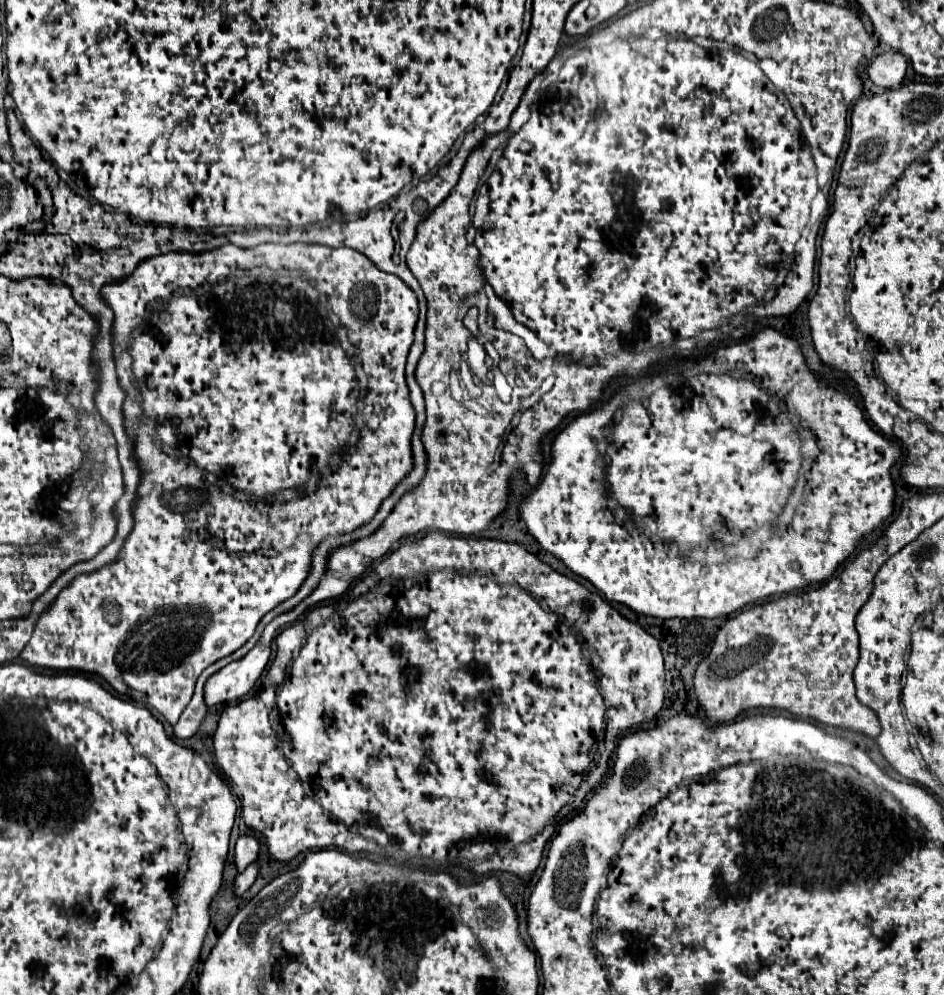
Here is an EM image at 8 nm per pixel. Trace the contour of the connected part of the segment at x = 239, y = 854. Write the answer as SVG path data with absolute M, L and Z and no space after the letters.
M242 835L236 841L236 851L234 851L238 871L242 871L252 861L256 861L258 853L260 853L260 841L258 841L258 837L256 835Z

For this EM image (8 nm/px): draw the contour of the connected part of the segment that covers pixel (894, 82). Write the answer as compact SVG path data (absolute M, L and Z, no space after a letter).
M884 53L884 55L878 55L866 67L866 73L876 85L884 89L894 89L894 87L900 87L906 75L906 67L908 67L908 61L902 53Z

